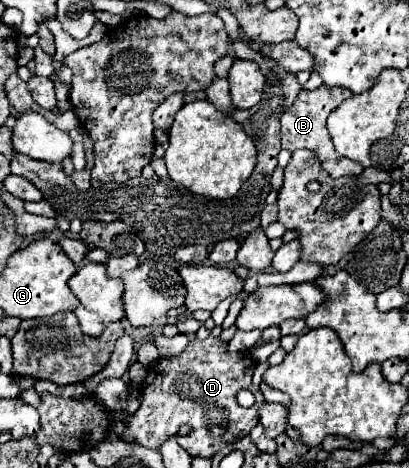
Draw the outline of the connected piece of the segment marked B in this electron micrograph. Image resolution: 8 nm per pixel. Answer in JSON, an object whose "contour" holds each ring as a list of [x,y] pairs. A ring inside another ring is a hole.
{"contour":[[[321,85],[317,87],[315,91],[309,91],[309,89],[301,89],[299,91],[299,97],[297,101],[285,109],[285,113],[281,115],[281,147],[283,149],[289,149],[289,151],[295,151],[295,149],[309,149],[315,153],[315,157],[319,159],[321,167],[329,173],[329,177],[337,179],[337,177],[345,177],[345,175],[353,175],[357,177],[363,167],[357,165],[355,161],[349,161],[345,157],[337,157],[337,151],[333,147],[333,141],[329,137],[329,131],[325,129],[325,121],[329,117],[329,113],[333,109],[337,109],[345,99],[349,99],[353,93],[345,87],[327,87],[327,85]]]}

